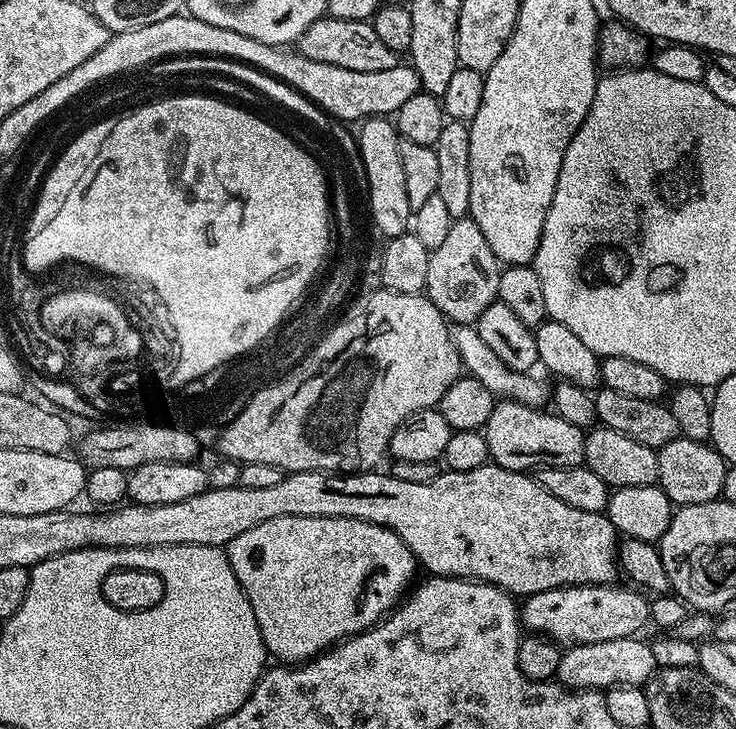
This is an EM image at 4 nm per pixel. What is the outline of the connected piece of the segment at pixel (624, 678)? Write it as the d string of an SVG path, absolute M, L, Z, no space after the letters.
M627 636L614 638L610 642L590 642L567 649L558 662L555 679L573 690L609 690L620 685L647 685L658 669L651 643L647 639L640 639Z

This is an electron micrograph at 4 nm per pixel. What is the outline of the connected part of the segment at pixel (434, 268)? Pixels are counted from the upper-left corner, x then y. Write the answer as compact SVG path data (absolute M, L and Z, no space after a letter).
M471 218L453 219L450 231L446 234L446 239L442 241L442 246L431 249L430 270L426 270L426 295L434 306L438 306L440 313L445 320L452 324L475 325L476 320L486 306L497 303L498 300L498 278L502 271L502 265L494 250L490 250L490 242L486 242L482 230L478 230L478 222Z

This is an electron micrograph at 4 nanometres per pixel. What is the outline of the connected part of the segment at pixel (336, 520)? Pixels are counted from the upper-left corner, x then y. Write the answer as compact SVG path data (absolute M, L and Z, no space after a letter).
M345 516L270 518L246 530L246 534L238 534L226 551L234 578L254 606L254 618L258 618L269 657L277 656L277 661L288 666L299 666L333 644L374 627L396 607L413 583L412 575L418 572L416 556L394 530Z

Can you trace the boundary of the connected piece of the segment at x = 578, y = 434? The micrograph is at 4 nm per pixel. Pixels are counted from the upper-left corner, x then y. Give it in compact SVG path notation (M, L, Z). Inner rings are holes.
M500 400L482 429L491 463L506 470L531 473L542 468L565 468L584 464L585 429L566 422L551 410L531 408L522 402Z

